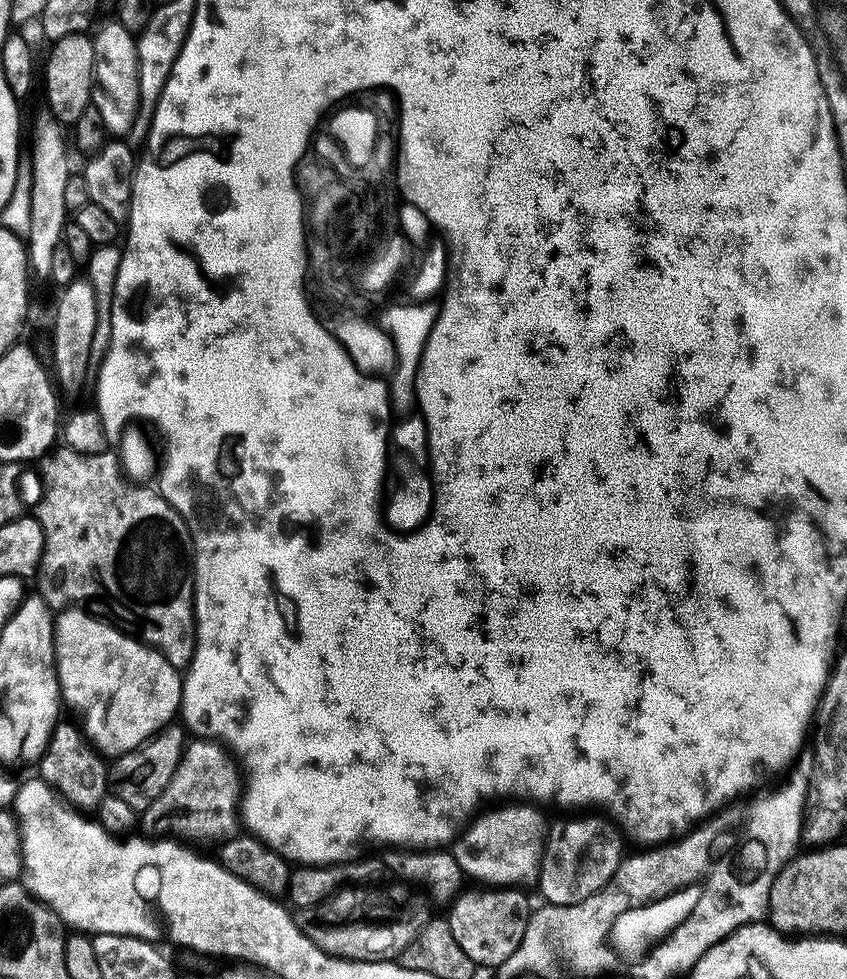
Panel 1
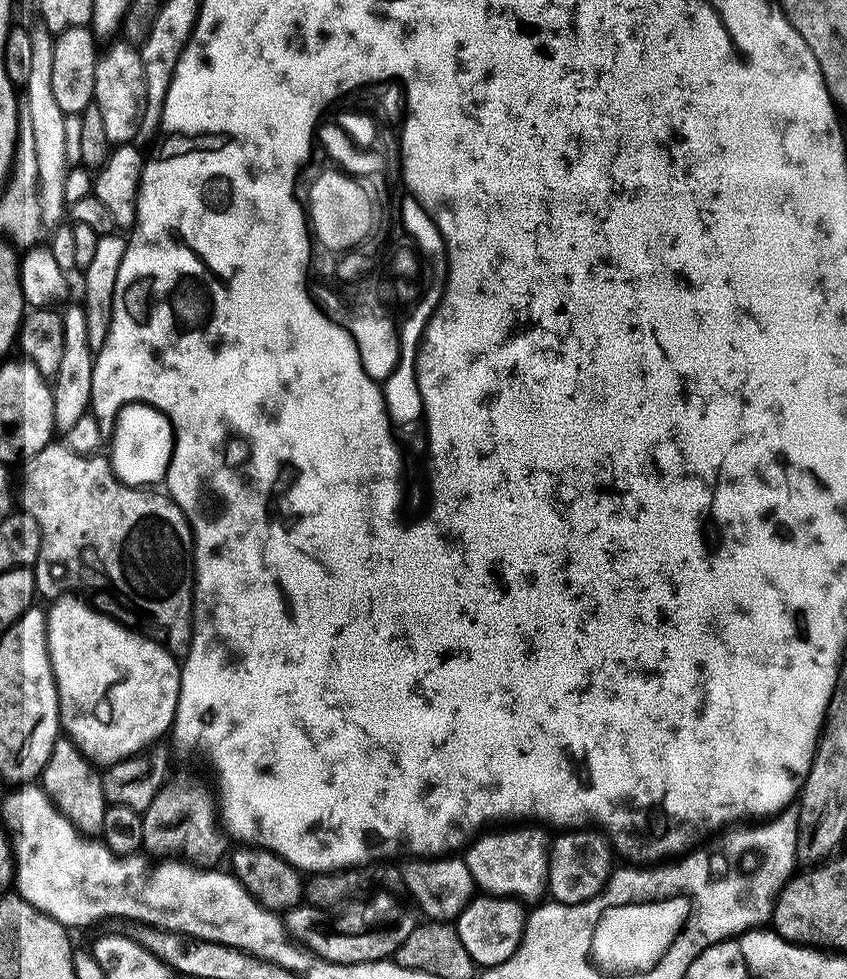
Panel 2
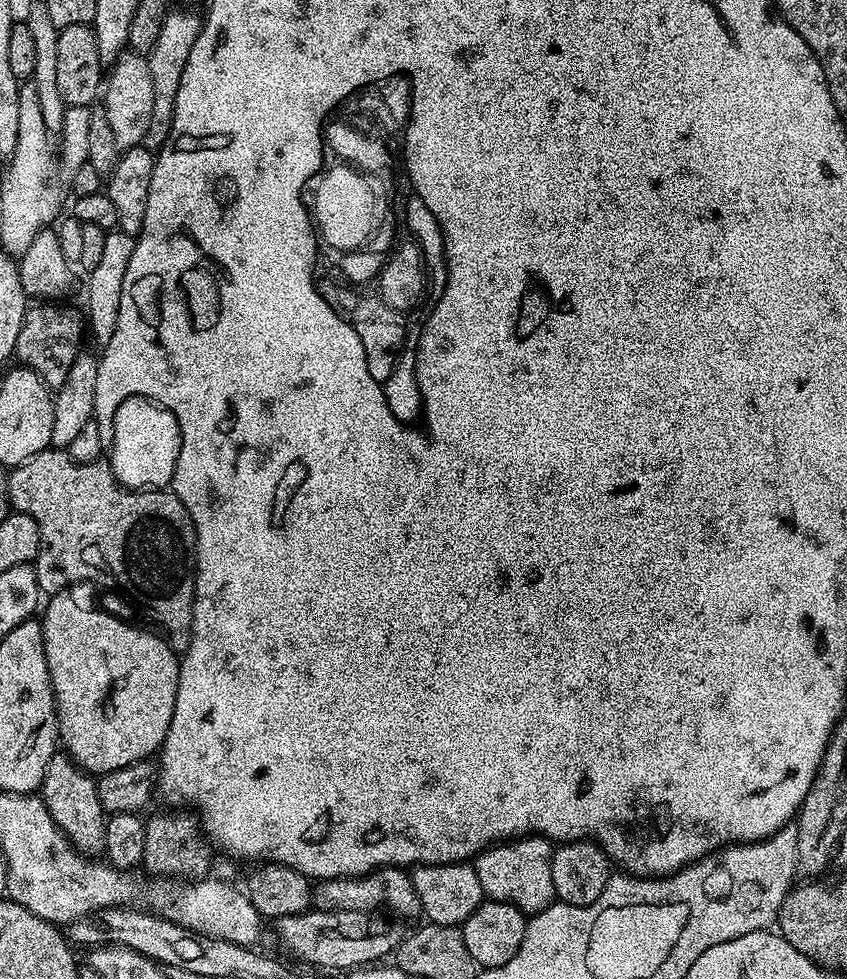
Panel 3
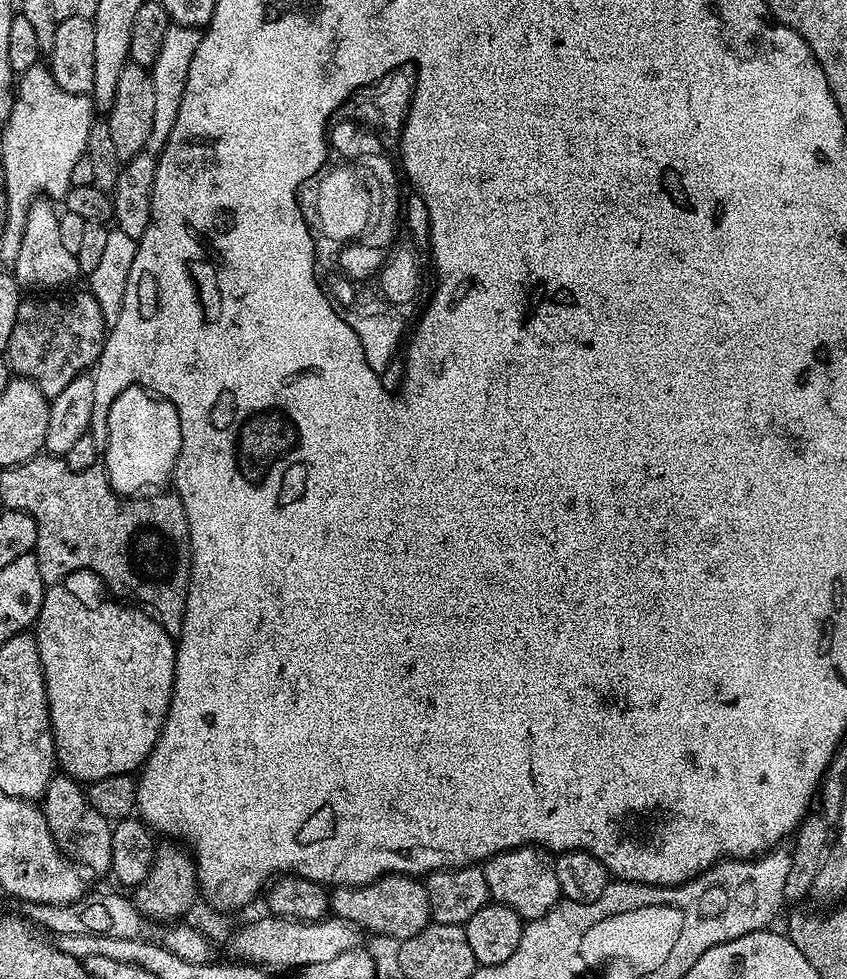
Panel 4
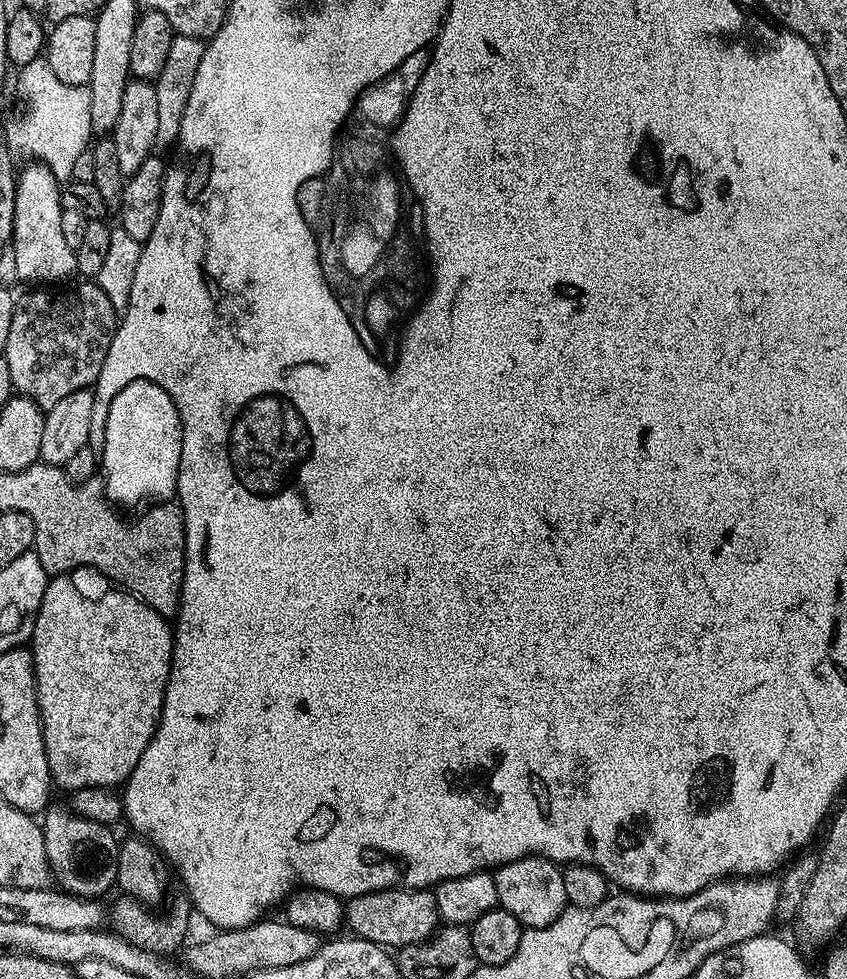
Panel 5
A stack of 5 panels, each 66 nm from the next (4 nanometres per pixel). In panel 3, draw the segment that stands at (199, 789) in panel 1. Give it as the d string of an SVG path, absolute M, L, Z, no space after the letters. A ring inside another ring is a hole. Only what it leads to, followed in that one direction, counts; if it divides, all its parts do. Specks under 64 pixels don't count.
M162 812L154 815L145 821L145 848L141 861L142 868L152 876L164 876L160 878L170 878L173 876L183 876L188 880L197 880L207 877L212 866L213 845L209 842L205 833L201 830L202 822L195 813L188 812Z

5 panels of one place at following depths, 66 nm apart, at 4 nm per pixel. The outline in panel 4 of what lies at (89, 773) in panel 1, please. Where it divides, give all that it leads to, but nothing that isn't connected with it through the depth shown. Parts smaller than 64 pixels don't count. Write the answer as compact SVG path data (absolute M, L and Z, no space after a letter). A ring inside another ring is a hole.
M53 775L44 791L42 807L46 822L50 826L50 834L54 838L54 842L60 847L61 852L73 864L83 869L85 873L93 872L96 876L105 875L107 877L111 873L111 834L113 825L106 818L102 818L102 814L98 814L92 809L92 805L88 802L88 793L82 787L81 781L74 779L73 776Z

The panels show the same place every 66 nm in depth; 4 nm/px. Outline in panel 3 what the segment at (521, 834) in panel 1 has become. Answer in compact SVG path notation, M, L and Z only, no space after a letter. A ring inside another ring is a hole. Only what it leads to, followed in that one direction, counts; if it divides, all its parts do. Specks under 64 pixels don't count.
M529 834L497 842L483 852L477 852L474 867L485 897L512 904L525 914L535 914L547 908L556 895L552 877L553 851L553 841L548 837Z

